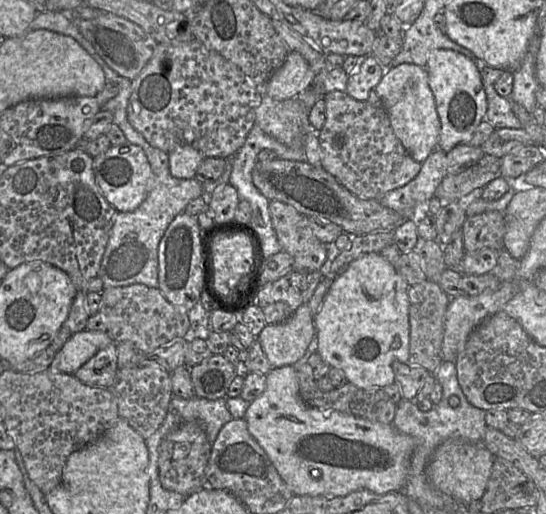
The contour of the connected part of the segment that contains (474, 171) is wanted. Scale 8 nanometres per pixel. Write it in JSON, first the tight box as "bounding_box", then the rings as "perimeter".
{"bounding_box":[434,155,501,206],"perimeter":[[[484,155],[476,164],[468,167],[461,173],[446,175],[434,192],[441,206],[444,202],[457,201],[477,188],[483,189],[491,180],[501,177],[501,158],[493,155]]]}

